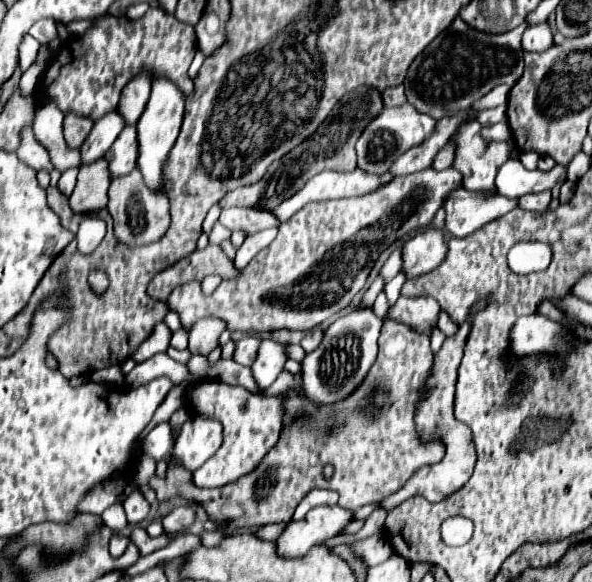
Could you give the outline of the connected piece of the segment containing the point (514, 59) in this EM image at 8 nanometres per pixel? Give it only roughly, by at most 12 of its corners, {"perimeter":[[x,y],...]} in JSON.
{"perimeter":[[457,17],[407,69],[407,103],[441,117],[523,75],[521,37]]}

